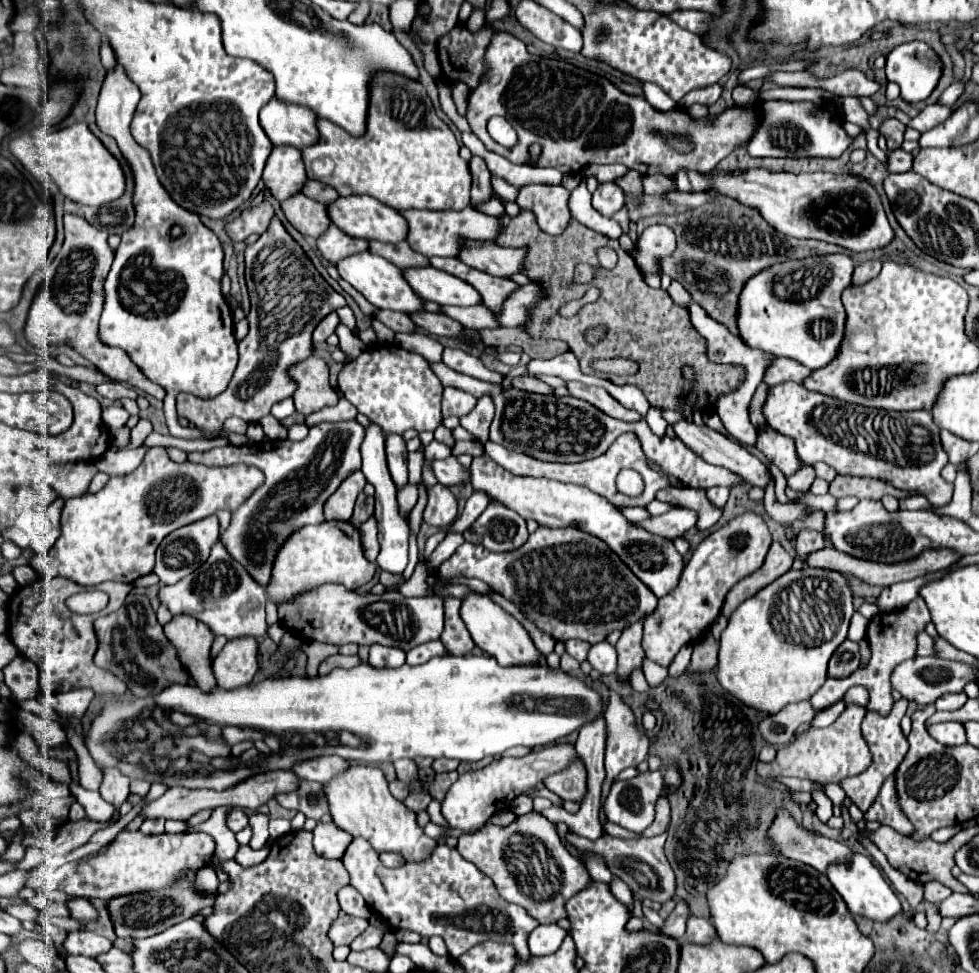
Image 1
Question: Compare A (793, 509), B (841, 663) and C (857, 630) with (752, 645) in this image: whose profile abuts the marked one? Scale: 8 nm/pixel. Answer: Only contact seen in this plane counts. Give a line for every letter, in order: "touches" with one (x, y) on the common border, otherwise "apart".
A: apart
B: touches (831, 656)
C: touches (848, 625)

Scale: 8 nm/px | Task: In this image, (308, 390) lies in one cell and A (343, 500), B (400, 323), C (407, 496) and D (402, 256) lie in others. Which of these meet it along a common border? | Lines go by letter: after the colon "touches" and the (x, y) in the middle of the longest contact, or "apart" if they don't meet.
A: apart
B: apart
C: apart
D: apart

